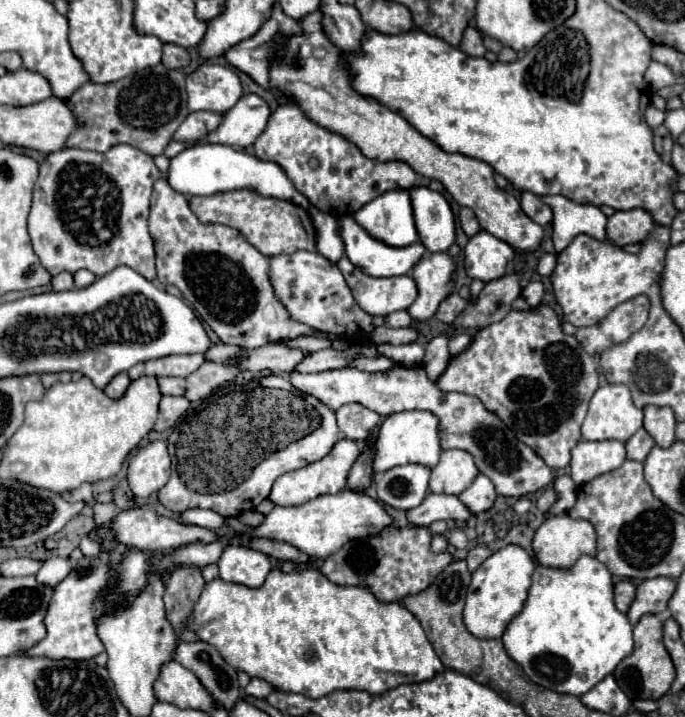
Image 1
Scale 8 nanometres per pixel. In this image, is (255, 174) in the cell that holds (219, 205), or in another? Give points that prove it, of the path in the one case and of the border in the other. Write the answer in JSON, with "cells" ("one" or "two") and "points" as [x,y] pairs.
{"cells":"two","points":[[189,197],[214,196],[215,193],[231,192],[233,189],[254,189],[265,197],[276,197],[285,201]]}

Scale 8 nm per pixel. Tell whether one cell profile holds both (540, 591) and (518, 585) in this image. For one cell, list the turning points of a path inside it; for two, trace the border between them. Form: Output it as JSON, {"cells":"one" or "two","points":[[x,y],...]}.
{"cells":"two","points":[[502,638],[507,625],[521,611],[527,600],[532,574],[537,565]]}

